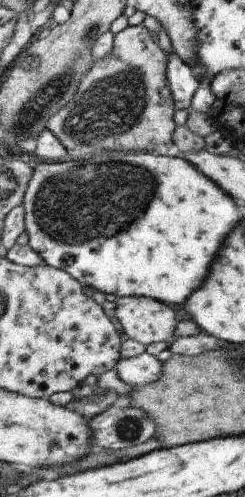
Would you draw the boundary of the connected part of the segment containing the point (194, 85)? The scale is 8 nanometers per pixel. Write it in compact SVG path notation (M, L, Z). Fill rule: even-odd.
M178 52L167 53L168 79L171 82L171 90L175 99L175 107L191 111L190 103L194 93L198 91L201 81L196 77L193 69L186 63Z

